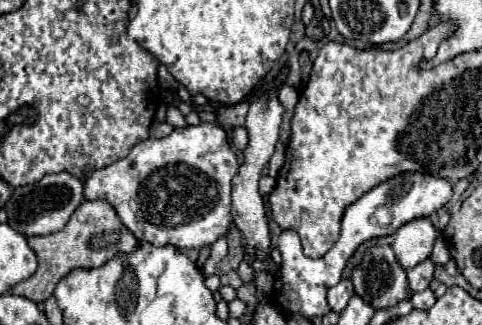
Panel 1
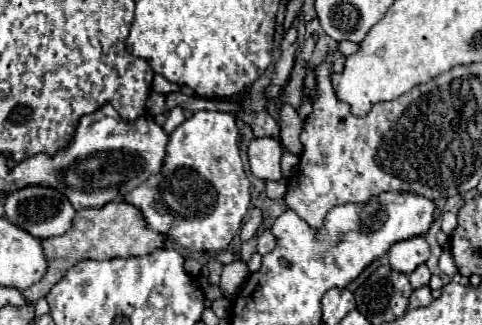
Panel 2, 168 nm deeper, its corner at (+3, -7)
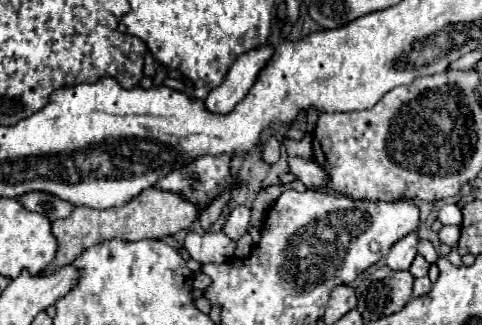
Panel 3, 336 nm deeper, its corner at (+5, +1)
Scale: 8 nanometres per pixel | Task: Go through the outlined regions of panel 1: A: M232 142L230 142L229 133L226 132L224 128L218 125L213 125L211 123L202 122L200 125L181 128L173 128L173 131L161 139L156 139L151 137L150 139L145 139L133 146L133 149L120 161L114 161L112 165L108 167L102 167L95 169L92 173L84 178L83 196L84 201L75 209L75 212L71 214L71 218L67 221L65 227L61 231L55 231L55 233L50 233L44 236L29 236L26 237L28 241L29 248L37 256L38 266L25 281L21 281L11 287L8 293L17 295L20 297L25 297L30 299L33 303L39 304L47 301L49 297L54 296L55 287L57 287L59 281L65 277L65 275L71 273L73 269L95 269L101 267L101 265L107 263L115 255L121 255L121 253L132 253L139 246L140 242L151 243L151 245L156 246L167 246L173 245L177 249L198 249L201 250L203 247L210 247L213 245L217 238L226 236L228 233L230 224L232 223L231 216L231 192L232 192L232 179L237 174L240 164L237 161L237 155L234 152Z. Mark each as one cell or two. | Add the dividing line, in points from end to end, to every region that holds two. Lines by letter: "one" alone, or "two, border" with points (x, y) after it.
A: two, border (84, 200), (102, 198), (111, 207), (120, 222), (139, 242)

